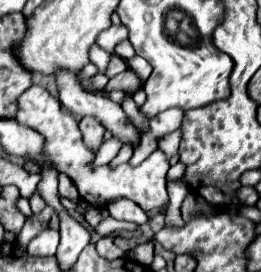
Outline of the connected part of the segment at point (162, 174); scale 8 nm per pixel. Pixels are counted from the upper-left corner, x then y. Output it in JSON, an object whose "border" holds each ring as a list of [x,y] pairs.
{"border":[[[30,86],[18,98],[16,120],[20,120],[20,124],[26,124],[30,128],[38,130],[46,138],[46,146],[44,146],[46,154],[52,158],[56,168],[60,168],[64,174],[68,174],[72,178],[72,182],[78,188],[80,199],[88,200],[88,202],[106,202],[112,198],[130,198],[132,202],[142,206],[146,212],[150,212],[152,208],[168,204],[166,172],[168,172],[170,164],[168,164],[168,158],[164,156],[162,150],[154,150],[148,156],[148,160],[144,160],[136,168],[130,164],[122,164],[118,168],[110,168],[110,166],[94,168],[92,166],[94,152],[90,152],[84,146],[80,130],[78,130],[78,120],[70,112],[64,112],[60,100],[52,98],[50,92],[40,88],[40,86]]]}

